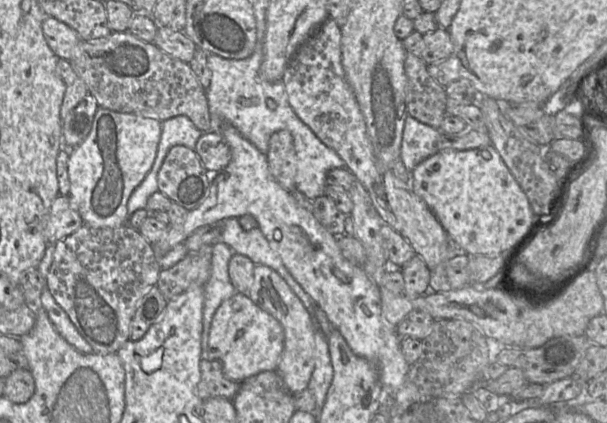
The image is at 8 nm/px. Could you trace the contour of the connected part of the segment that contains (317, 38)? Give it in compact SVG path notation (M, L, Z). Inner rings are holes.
M328 18L302 43L289 61L282 82L289 105L298 118L346 163L346 167L368 191L372 203L387 224L402 235L430 270L458 255L467 255L444 230L427 204L413 191L401 187L388 167L383 167L373 152L366 122L346 80L341 62L341 27Z

